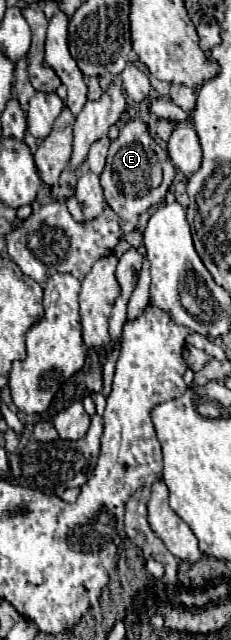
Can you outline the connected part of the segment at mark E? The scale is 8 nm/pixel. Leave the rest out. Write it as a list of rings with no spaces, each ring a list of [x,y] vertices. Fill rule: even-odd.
[[[140,119],[138,121],[128,121],[120,129],[120,135],[110,143],[108,161],[106,161],[106,167],[100,175],[102,189],[104,189],[104,199],[116,211],[116,215],[120,217],[122,233],[132,231],[138,223],[138,215],[164,199],[168,187],[172,185],[172,179],[174,179],[174,167],[170,163],[170,157],[168,157],[166,149],[162,149],[154,141],[154,137],[150,135],[144,121],[140,121]],[[152,173],[158,173],[156,199],[152,197],[152,193],[154,193],[152,191],[152,181],[150,181]]]

